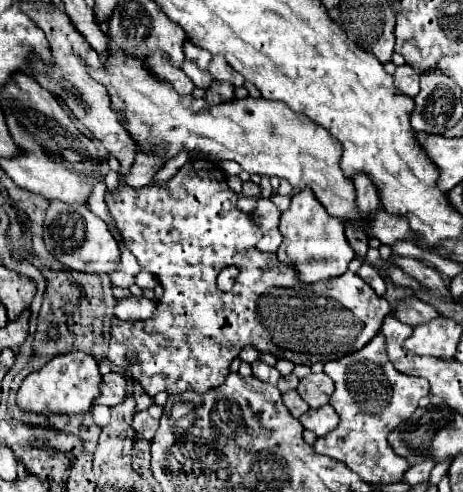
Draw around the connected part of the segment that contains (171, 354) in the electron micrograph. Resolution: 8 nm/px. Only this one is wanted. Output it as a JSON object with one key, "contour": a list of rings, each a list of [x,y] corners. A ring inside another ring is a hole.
{"contour":[[[192,160],[164,186],[146,186],[142,190],[126,186],[124,176],[120,176],[120,188],[114,194],[106,194],[106,204],[138,264],[152,272],[164,288],[152,318],[140,322],[112,318],[110,328],[108,360],[126,368],[130,376],[142,384],[148,396],[156,396],[158,392],[178,394],[184,390],[206,392],[212,386],[220,386],[230,374],[230,362],[244,346],[254,346],[260,352],[270,352],[276,358],[306,366],[342,358],[364,348],[380,332],[384,314],[392,310],[386,298],[378,296],[350,270],[338,278],[306,286],[296,278],[290,266],[284,266],[276,258],[276,254],[258,252],[256,242],[262,238],[262,230],[252,222],[250,214],[238,212],[236,194],[228,188],[226,174],[212,162]],[[226,266],[236,266],[240,270],[230,292],[216,288],[216,276]],[[130,352],[136,354],[138,362],[128,360]]]}

